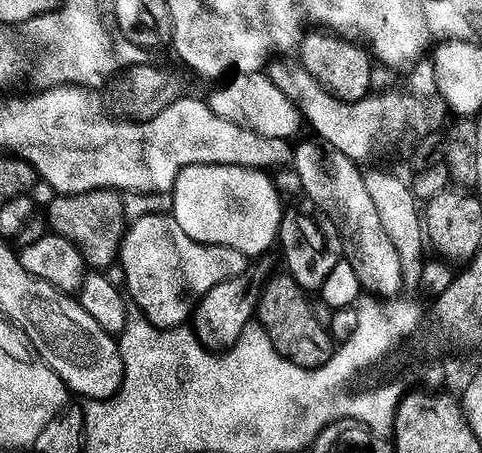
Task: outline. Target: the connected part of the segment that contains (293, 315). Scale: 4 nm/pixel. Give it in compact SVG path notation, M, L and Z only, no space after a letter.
M288 273L273 274L262 288L255 307L256 319L268 333L273 348L282 357L301 368L320 368L327 363L334 348L329 330L318 323L311 300Z

